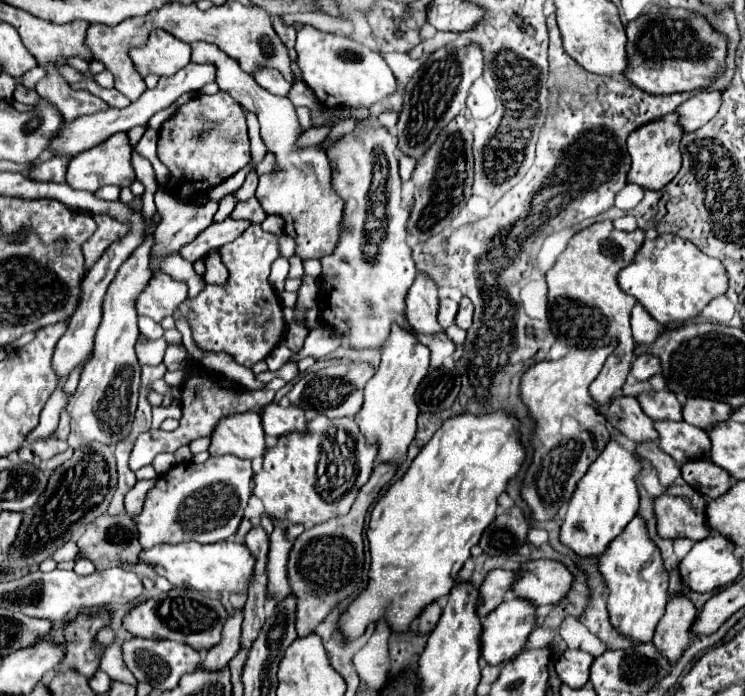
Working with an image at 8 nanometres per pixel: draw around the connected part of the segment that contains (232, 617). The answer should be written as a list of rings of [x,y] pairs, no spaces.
[[[228,608],[228,620],[222,626],[222,640],[208,650],[206,660],[202,666],[206,670],[220,670],[224,668],[240,650],[240,634],[242,634],[242,610]]]

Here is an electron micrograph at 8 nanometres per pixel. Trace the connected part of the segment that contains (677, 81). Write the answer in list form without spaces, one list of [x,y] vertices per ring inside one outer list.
[[[664,8],[656,14],[644,14],[626,26],[626,36],[630,62],[626,78],[648,94],[708,90],[726,70],[726,36],[714,30],[704,16],[686,8]]]

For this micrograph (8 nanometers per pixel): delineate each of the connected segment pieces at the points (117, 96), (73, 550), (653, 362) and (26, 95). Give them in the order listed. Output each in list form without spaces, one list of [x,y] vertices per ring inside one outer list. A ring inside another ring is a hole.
[[[88,78],[86,82],[80,82],[80,84],[70,84],[72,88],[84,88],[84,90],[90,90],[94,96],[98,96],[98,98],[102,98],[110,108],[124,108],[124,106],[128,106],[130,104],[130,100],[124,96],[124,94],[120,94],[118,90],[104,90],[102,86],[98,86],[92,78]]]
[[[71,540],[56,550],[53,554],[53,559],[57,563],[61,563],[74,560],[74,558],[76,558],[76,554],[78,554],[78,546],[76,546],[75,541]]]
[[[644,352],[640,354],[634,364],[632,364],[632,374],[636,380],[648,380],[652,378],[654,374],[660,374],[662,368],[660,368],[660,358],[652,356],[650,352]]]
[[[16,86],[16,90],[14,90],[14,100],[16,102],[22,102],[22,104],[36,104],[38,102],[38,94],[36,92],[30,92],[30,90],[26,90],[24,86]]]

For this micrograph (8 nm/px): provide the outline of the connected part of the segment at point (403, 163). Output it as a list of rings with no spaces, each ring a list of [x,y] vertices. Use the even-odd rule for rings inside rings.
[[[403,155],[399,160],[399,175],[402,180],[409,180],[415,169],[416,161],[414,158]]]

